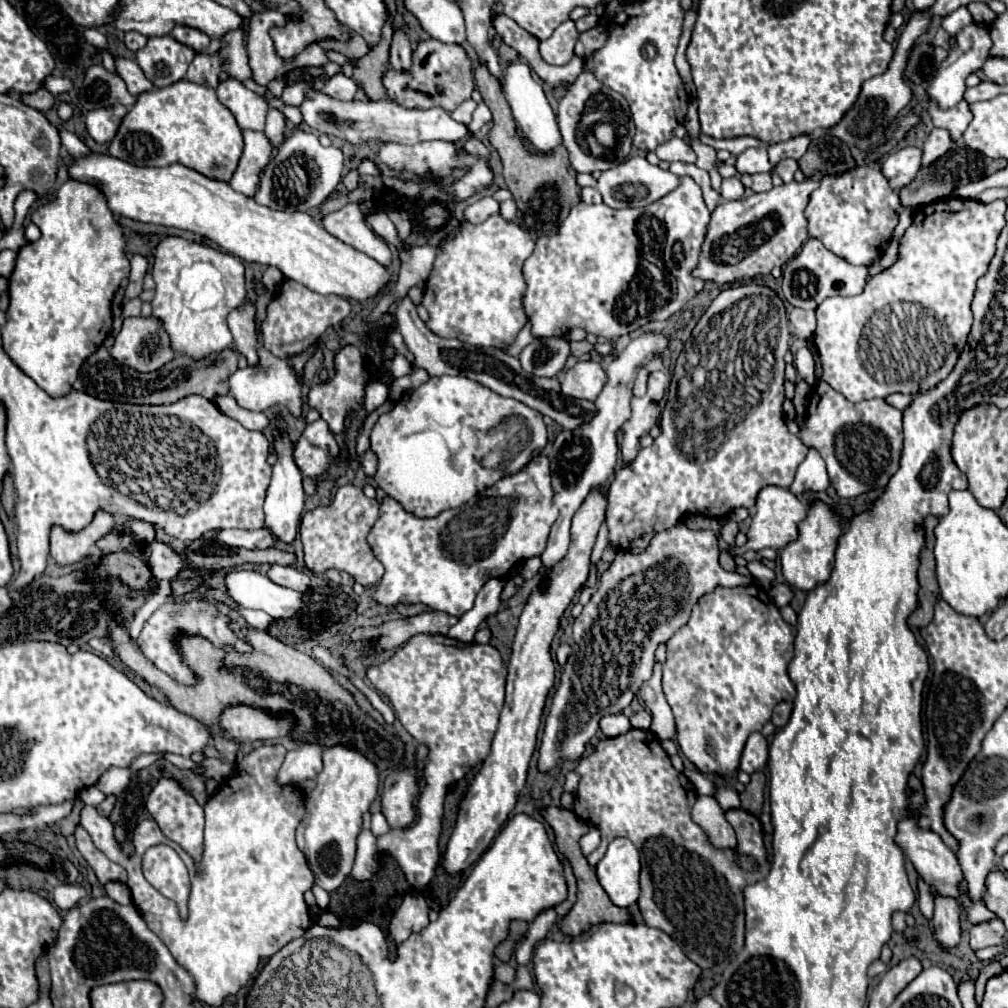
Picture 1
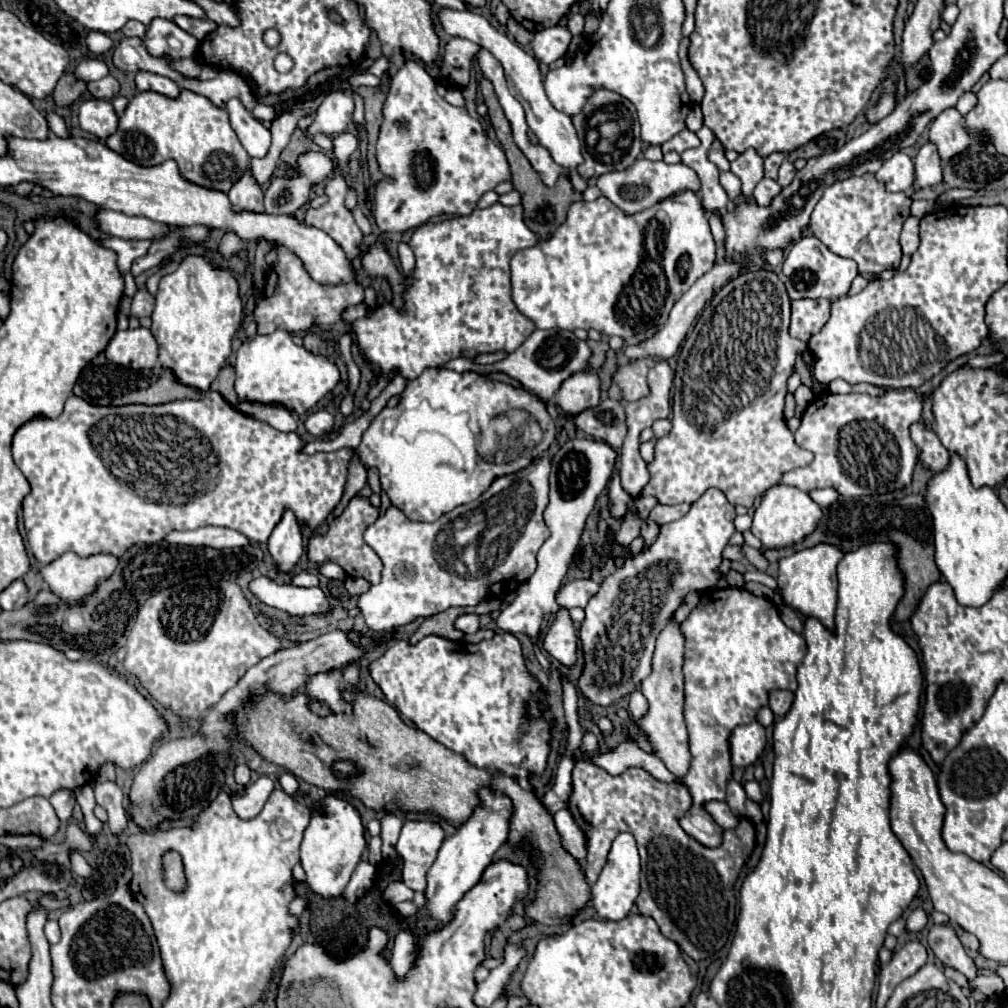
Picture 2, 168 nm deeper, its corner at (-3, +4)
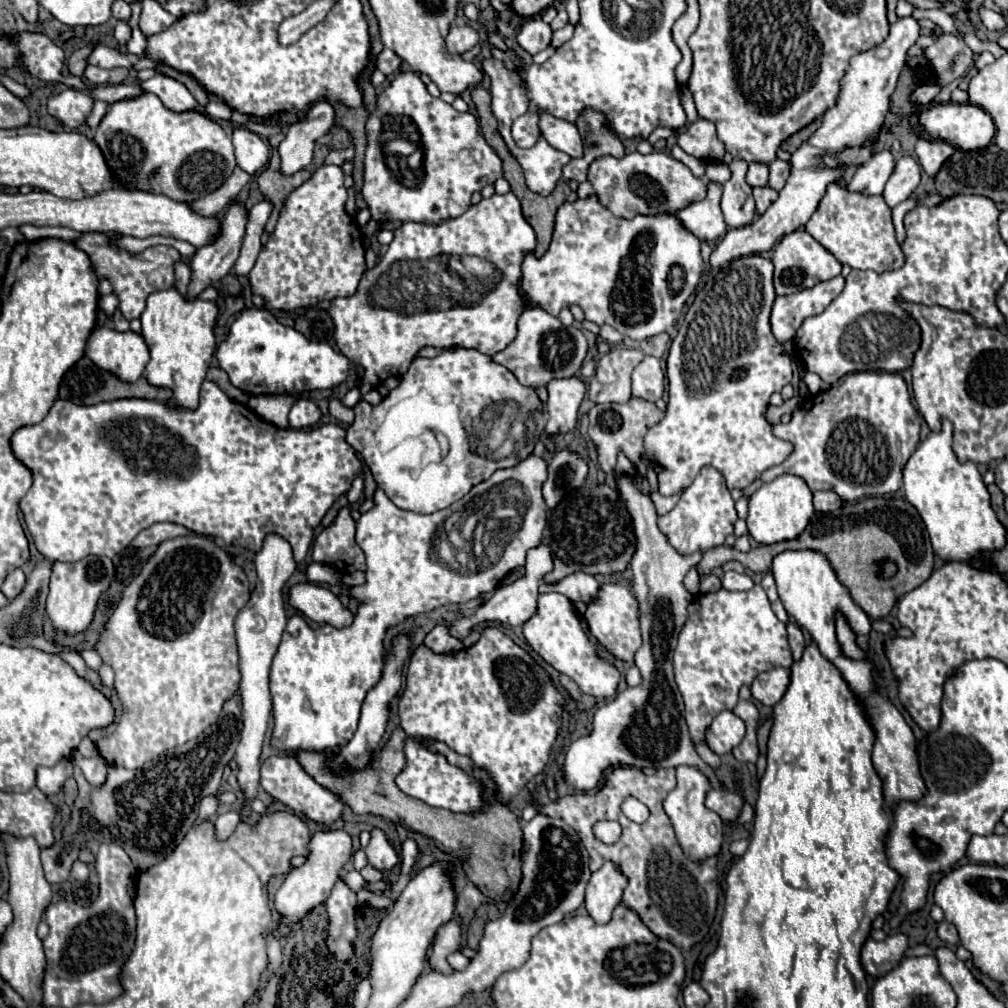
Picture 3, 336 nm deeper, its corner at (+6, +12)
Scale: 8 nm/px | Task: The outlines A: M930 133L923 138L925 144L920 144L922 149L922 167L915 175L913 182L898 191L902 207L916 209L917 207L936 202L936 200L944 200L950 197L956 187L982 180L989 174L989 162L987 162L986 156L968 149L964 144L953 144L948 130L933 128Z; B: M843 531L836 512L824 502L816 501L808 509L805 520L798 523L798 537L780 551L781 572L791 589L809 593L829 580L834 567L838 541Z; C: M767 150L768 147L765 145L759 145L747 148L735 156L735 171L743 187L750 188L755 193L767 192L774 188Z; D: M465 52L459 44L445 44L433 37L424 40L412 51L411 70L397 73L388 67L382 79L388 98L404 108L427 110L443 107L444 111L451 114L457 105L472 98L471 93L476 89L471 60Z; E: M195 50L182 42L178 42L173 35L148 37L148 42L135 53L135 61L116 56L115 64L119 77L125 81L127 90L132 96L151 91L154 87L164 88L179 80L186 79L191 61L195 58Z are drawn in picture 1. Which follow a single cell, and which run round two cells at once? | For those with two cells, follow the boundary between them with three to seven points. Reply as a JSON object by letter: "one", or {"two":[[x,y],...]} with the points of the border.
{"A":{"two":[[953,144],[941,156],[922,167]]},"B":"one","C":{"two":[[769,173],[742,173],[739,176]]},"D":"one","E":{"two":[[135,60],[143,74],[154,86]]}}

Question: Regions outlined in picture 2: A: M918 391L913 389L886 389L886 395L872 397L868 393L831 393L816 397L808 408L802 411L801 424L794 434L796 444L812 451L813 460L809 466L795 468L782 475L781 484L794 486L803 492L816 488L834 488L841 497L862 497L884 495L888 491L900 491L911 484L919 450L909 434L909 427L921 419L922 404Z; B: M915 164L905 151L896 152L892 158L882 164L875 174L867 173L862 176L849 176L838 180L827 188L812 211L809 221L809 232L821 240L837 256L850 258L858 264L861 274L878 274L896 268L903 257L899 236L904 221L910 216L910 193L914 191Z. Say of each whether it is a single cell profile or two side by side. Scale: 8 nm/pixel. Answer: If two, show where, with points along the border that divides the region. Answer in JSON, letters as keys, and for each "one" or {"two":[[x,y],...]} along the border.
{"A":"one","B":{"two":[[875,174],[889,191],[903,191],[909,194]]}}

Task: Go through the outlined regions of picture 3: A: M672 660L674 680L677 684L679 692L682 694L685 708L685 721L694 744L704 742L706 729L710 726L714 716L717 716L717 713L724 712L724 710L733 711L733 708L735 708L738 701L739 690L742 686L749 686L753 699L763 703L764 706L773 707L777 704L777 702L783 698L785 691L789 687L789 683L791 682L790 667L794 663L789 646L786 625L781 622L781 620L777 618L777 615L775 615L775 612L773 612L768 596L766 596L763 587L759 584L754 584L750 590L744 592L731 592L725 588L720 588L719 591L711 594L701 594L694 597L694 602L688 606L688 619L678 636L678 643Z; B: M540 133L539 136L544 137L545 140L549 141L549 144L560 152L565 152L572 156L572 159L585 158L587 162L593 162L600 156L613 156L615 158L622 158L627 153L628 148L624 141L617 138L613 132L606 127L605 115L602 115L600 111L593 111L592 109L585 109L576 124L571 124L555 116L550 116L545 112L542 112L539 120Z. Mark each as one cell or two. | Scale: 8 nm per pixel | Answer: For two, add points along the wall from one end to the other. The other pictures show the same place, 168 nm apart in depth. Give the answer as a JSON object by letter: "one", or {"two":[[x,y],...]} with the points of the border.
{"A":{"two":[[789,667],[778,666],[761,671],[752,680],[750,686]]},"B":{"two":[[576,124],[582,141],[583,156]]}}

